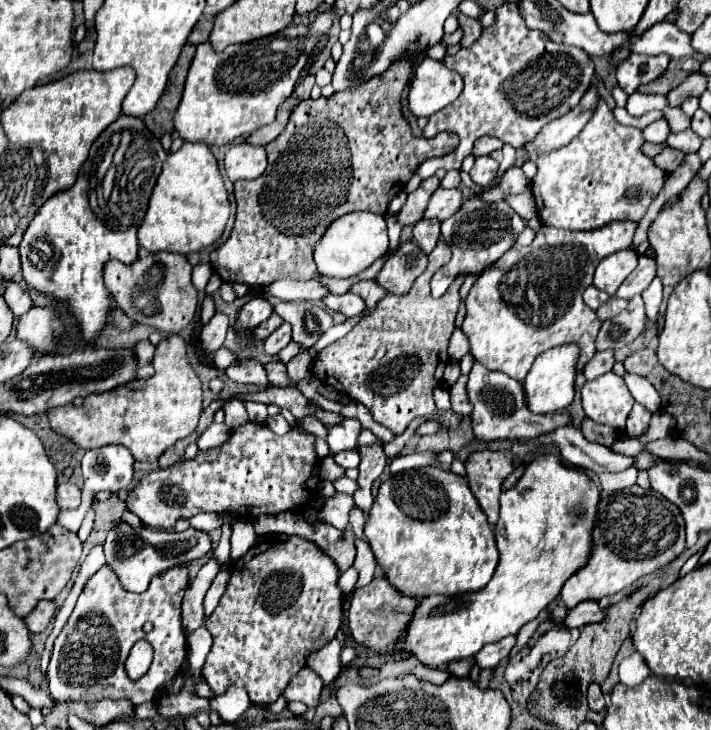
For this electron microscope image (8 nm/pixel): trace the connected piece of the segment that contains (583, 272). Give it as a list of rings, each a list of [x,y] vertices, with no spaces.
[[[615,221],[611,225],[605,225],[603,229],[593,231],[563,231],[541,227],[531,245],[521,249],[511,247],[499,257],[495,265],[491,263],[489,267],[485,267],[473,283],[465,301],[467,315],[463,321],[463,333],[471,343],[473,357],[477,361],[483,361],[483,365],[487,365],[487,369],[491,371],[503,371],[509,377],[523,381],[537,355],[561,343],[577,343],[581,347],[579,367],[583,367],[595,355],[595,337],[601,329],[601,321],[595,317],[595,311],[589,309],[581,297],[583,289],[593,283],[595,265],[603,257],[631,245],[635,227],[637,223],[629,221]]]

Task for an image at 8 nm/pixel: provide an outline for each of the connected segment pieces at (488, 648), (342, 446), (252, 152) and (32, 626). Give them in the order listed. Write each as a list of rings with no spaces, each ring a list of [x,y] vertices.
[[[509,635],[509,637],[503,637],[501,641],[495,641],[491,645],[485,645],[477,655],[475,655],[475,661],[481,669],[487,669],[487,667],[497,667],[503,659],[509,657],[509,651],[513,649],[517,641],[517,635]]]
[[[343,419],[335,425],[327,425],[325,429],[327,429],[327,445],[331,453],[357,447],[357,437],[361,431],[361,423],[357,419]]]
[[[237,143],[225,153],[225,173],[231,181],[237,179],[257,179],[267,167],[265,147]]]
[[[39,601],[37,607],[25,617],[27,629],[31,633],[41,633],[53,619],[53,613],[55,613],[55,605],[51,601]]]

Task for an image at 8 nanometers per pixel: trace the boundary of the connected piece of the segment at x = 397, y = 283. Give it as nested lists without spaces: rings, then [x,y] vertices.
[[[407,241],[401,243],[391,257],[385,259],[385,265],[375,281],[385,291],[403,295],[407,293],[407,289],[411,289],[415,277],[419,277],[423,269],[427,269],[427,255],[413,241]]]

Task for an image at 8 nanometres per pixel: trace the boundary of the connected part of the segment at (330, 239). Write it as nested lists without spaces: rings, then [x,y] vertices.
[[[347,213],[335,219],[313,247],[313,261],[317,271],[325,277],[353,277],[367,269],[375,259],[383,257],[389,247],[385,215],[377,213]]]

